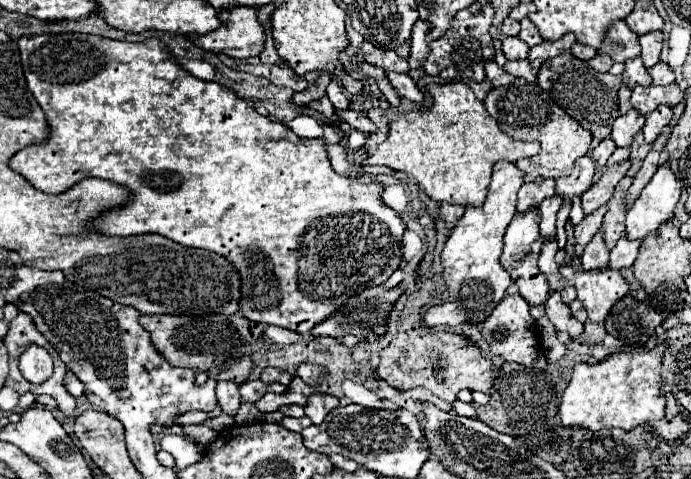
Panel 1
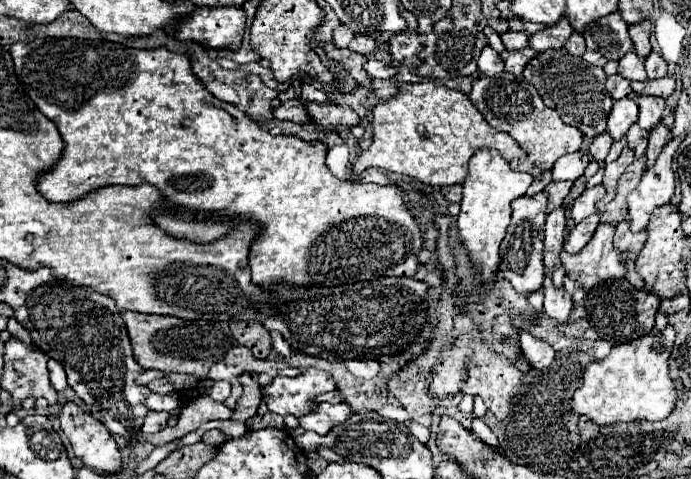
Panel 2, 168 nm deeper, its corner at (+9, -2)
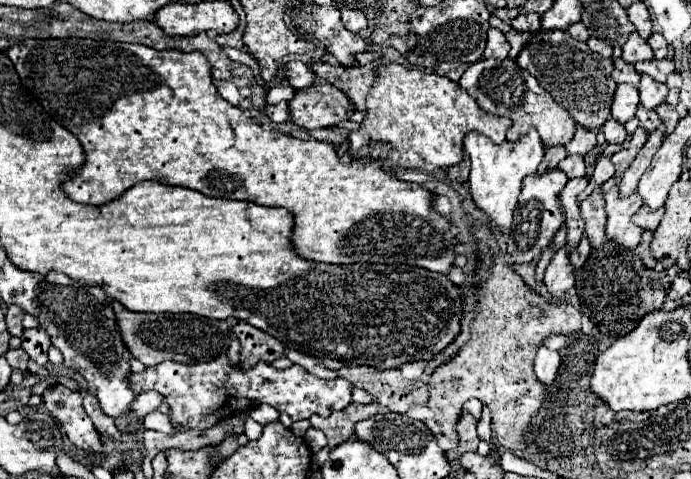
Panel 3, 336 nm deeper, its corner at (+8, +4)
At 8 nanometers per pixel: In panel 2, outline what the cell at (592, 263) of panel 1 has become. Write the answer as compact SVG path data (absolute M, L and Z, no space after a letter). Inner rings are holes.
M599 212L591 214L589 218L585 218L581 224L577 224L571 232L569 232L569 238L565 242L565 252L569 254L577 254L583 250L583 246L593 238L597 226L599 226Z

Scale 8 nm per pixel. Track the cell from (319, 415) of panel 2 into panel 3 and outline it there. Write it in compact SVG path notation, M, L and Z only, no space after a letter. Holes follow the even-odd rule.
M350 404L350 408L344 408L342 412L334 412L334 416L328 418L312 416L310 424L326 434L328 448L336 448L340 442L354 436L354 424L378 412L380 412L378 404Z

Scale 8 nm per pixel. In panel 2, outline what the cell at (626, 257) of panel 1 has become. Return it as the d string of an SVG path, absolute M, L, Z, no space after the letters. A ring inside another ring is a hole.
M623 220L623 222L615 228L613 244L615 244L617 252L621 252L621 254L625 254L625 252L635 252L635 254L639 254L641 248L643 248L643 244L645 244L645 238L647 238L645 230L641 230L641 232L631 232L631 230L629 230L629 222Z

